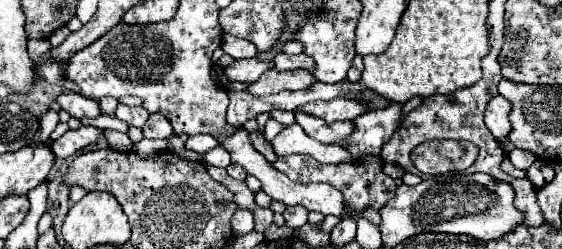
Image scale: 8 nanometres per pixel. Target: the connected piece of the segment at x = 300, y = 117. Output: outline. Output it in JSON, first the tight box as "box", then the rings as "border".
{"box":[295,111,355,145],"border":[[[295,111],[295,121],[303,127],[303,131],[309,137],[313,137],[315,141],[325,143],[325,145],[343,145],[351,137],[351,131],[355,131],[353,121],[325,123],[323,119],[305,115],[301,111]]]}

